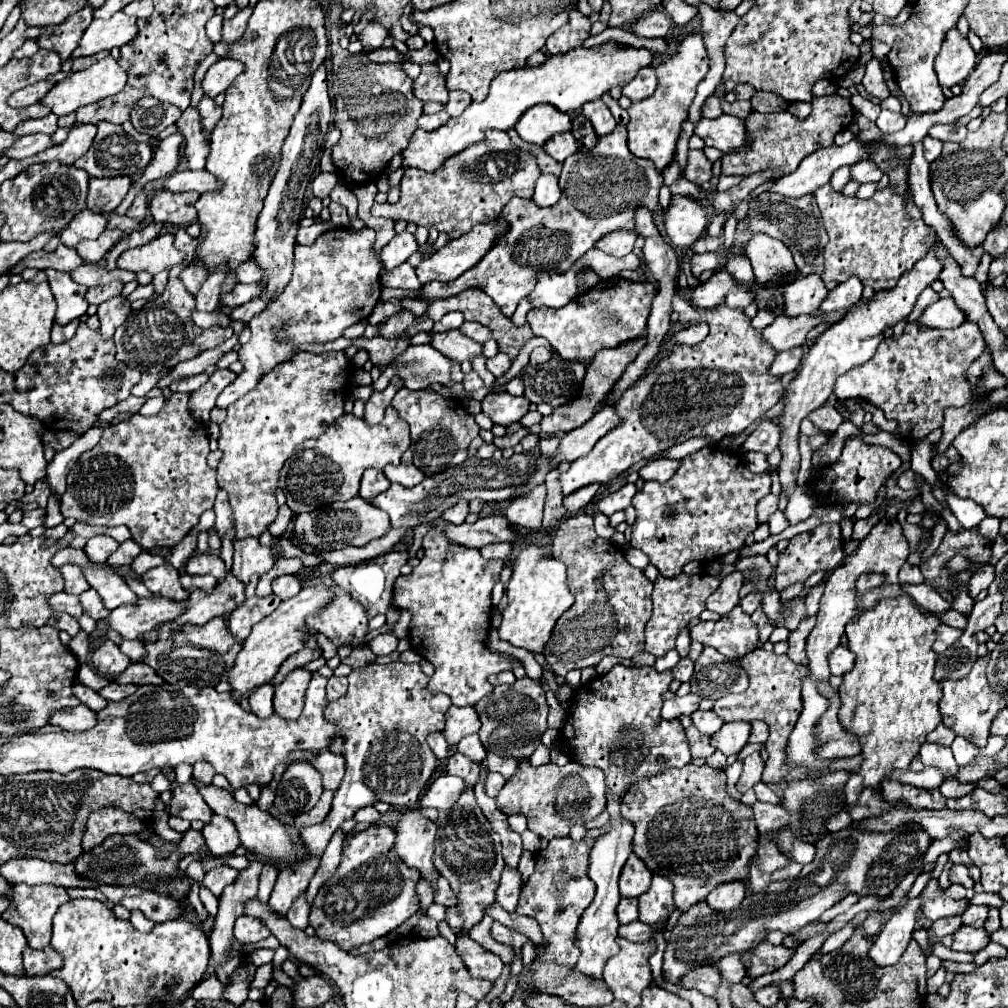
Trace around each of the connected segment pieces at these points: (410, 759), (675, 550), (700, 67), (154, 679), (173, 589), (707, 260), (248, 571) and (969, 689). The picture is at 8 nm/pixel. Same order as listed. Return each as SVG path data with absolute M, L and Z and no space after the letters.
M370 663L352 669L346 695L328 703L324 709L324 717L340 729L340 737L344 739L342 755L346 759L346 775L334 793L328 817L318 825L300 829L306 857L280 871L268 901L276 913L286 915L294 899L306 891L334 831L346 819L352 819L358 809L378 801L408 809L416 807L424 785L436 769L436 757L426 743L426 735L444 729L444 713L448 707L450 699L434 699L434 693L428 691L428 677L418 663Z
M704 447L692 455L686 455L680 461L678 471L666 483L648 481L644 483L644 489L634 495L632 507L636 509L638 517L632 525L630 545L646 553L650 563L664 577L682 573L682 567L688 561L698 561L702 565L706 565L708 561L718 561L726 553L744 547L746 535L750 535L758 527L756 503L770 493L770 483L770 471L764 471L760 475L752 473L738 453L720 451L718 447Z
M688 35L676 43L676 53L656 69L658 87L652 97L632 103L628 109L628 149L632 155L654 161L656 169L662 171L672 159L676 141L680 135L680 125L688 117L688 107L696 95L696 85L708 73L708 53L702 35Z
M130 663L128 669L116 679L118 683L136 683L136 685L160 685L162 679L144 663Z
M162 563L142 575L142 583L152 591L174 601L188 599L188 591L178 581L178 571L170 563Z
M716 253L692 255L690 265L692 265L692 275L694 275L694 277L700 277L702 271L706 271L706 269L716 269L716 265L718 265L718 261L716 261Z
M246 537L246 539L234 539L234 565L232 573L242 581L248 583L252 573L266 573L274 565L274 557L270 547L260 545L256 537Z
M986 657L976 659L972 671L960 681L950 681L950 679L942 681L942 693L944 693L942 699L940 699L942 723L946 727L950 727L956 735L966 737L968 741L972 741L976 747L984 747L986 745L988 723L992 723L992 719L998 715L998 711L1004 709L1004 699L1000 699L1000 695L996 695L988 687L986 661L988 661Z

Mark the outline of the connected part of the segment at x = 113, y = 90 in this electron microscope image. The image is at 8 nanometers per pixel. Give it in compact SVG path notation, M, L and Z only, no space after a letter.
M104 57L98 63L94 63L92 67L78 71L78 73L72 73L66 79L58 81L52 87L52 91L48 91L48 95L44 95L44 99L40 103L50 107L50 111L56 113L58 117L62 117L62 115L74 113L78 107L84 107L84 105L90 105L90 103L96 103L100 99L116 95L124 87L124 83L126 83L126 75L120 69L120 65L112 57Z

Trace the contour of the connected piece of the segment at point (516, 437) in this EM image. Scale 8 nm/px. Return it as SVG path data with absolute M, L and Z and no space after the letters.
M521 427L519 431L513 434L506 434L502 437L494 437L493 443L501 450L506 448L513 448L528 434L530 434L530 429Z

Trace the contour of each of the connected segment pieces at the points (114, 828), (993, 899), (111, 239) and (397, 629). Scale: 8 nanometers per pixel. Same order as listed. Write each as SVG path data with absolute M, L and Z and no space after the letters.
M104 807L92 813L86 821L86 831L82 837L82 851L92 851L102 845L110 835L136 835L140 841L152 843L158 851L158 859L168 859L176 849L174 843L166 843L156 831L152 821L138 819L134 813L126 813L118 807Z
M982 892L981 894L977 894L972 899L974 905L987 905L996 908L1000 908L1003 903L1004 899L1001 898L998 894L991 893L991 892Z
M106 229L106 231L104 231L98 239L94 239L94 241L88 241L88 239L80 241L80 243L76 245L76 251L78 251L78 255L80 255L86 263L98 263L98 261L102 261L104 255L112 249L112 245L116 245L124 235L126 235L124 231L110 231L110 229Z
M402 611L400 619L394 623L391 631L394 635L398 635L398 639L404 639L404 637L408 637L408 625L410 625L410 613Z

